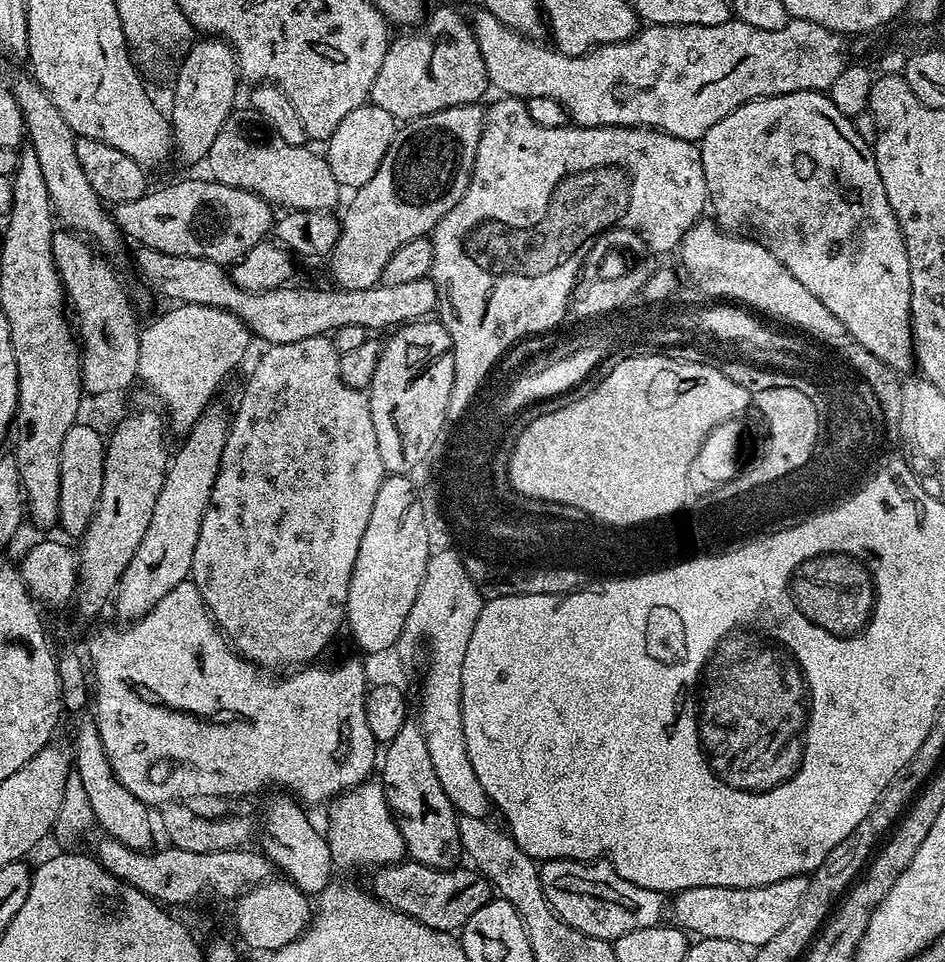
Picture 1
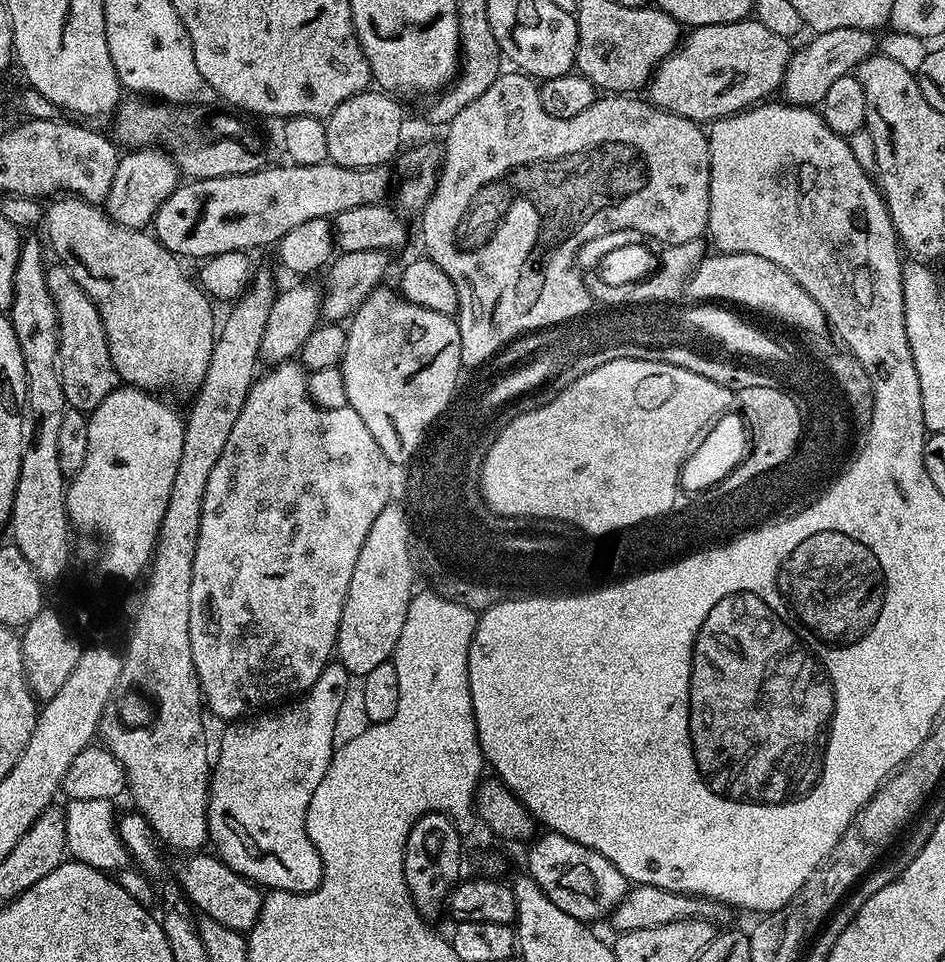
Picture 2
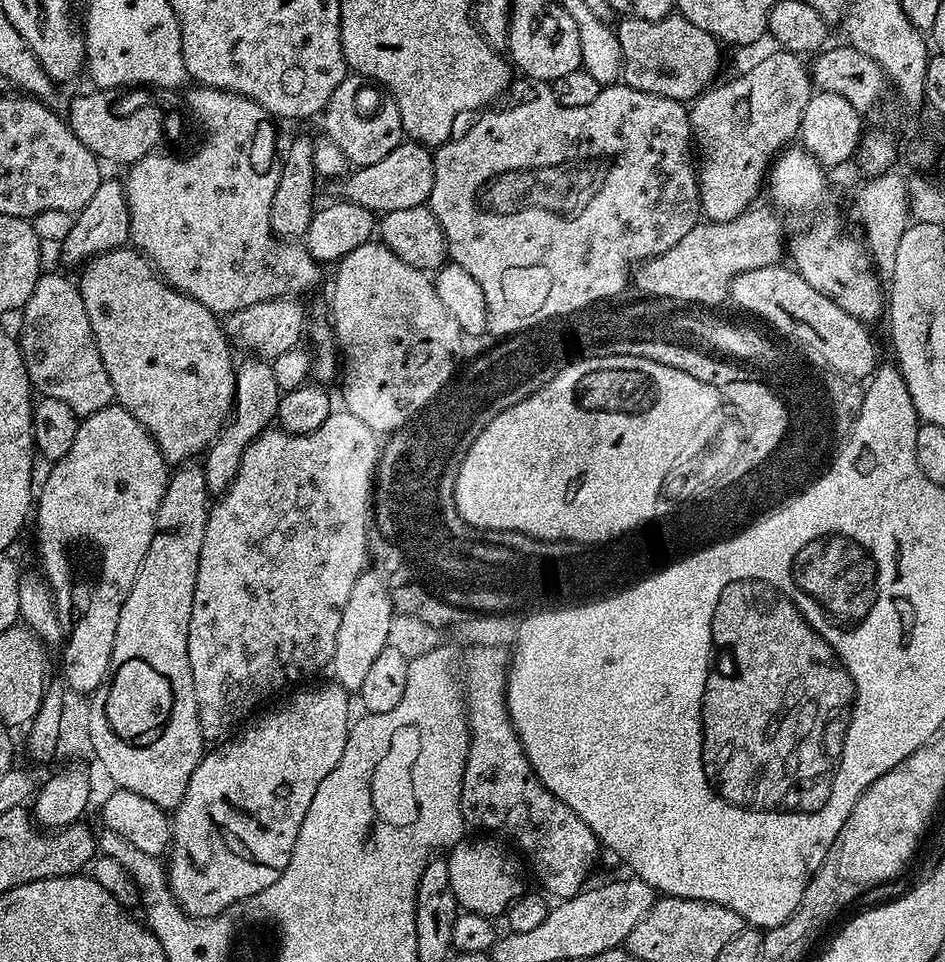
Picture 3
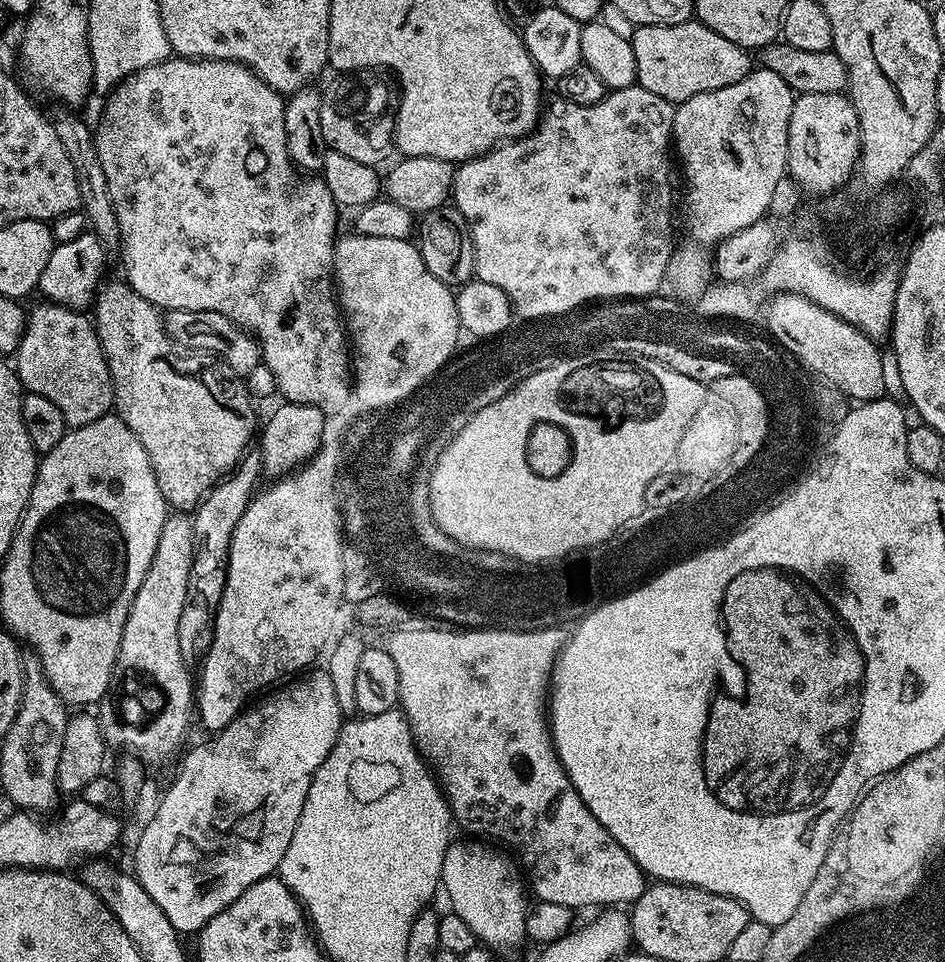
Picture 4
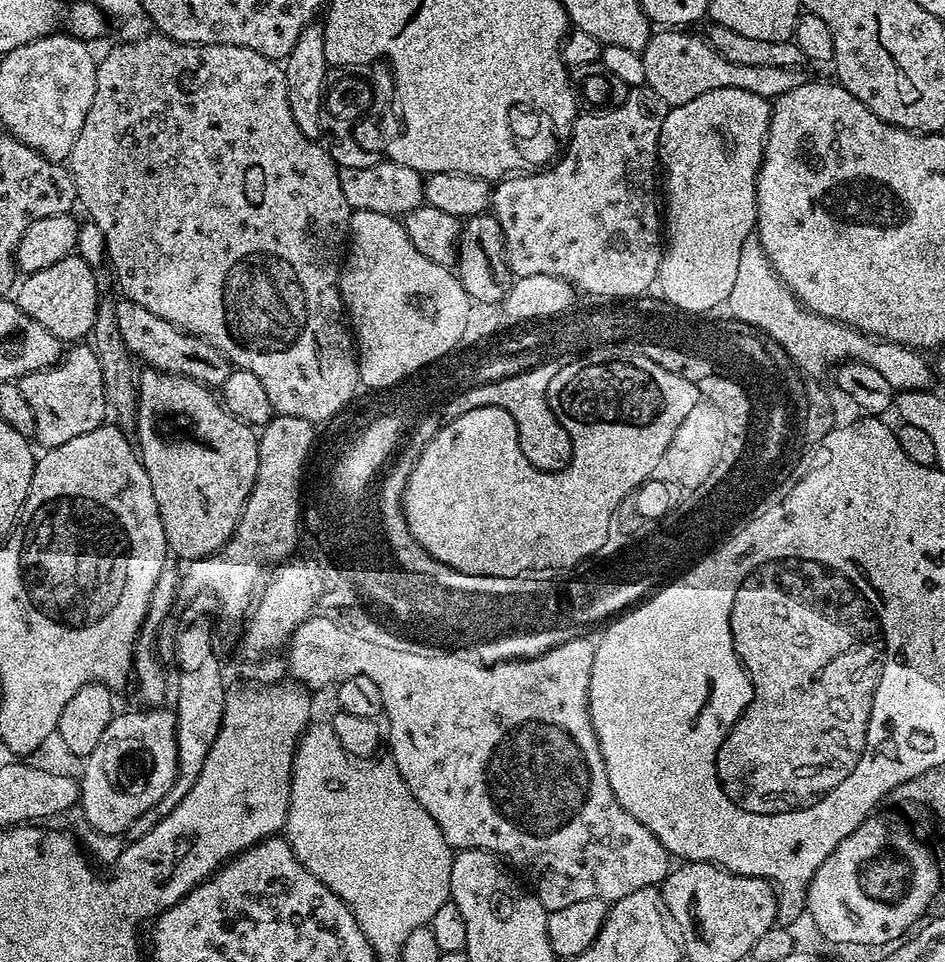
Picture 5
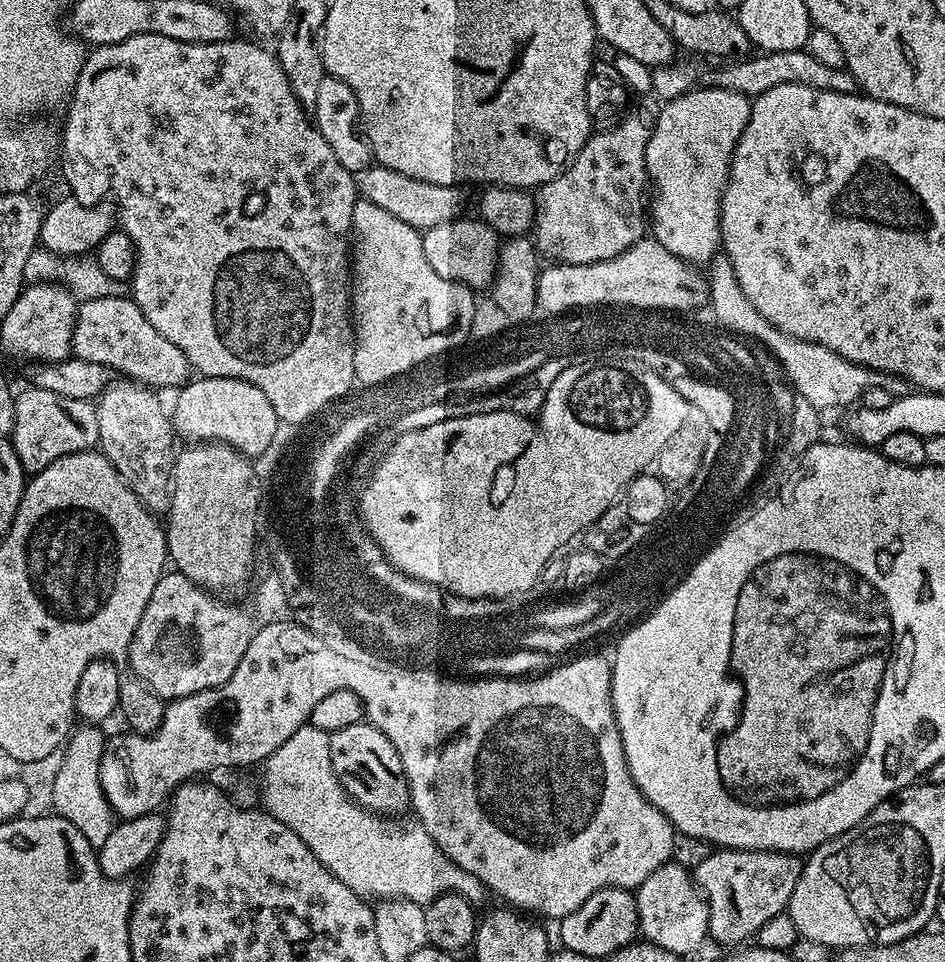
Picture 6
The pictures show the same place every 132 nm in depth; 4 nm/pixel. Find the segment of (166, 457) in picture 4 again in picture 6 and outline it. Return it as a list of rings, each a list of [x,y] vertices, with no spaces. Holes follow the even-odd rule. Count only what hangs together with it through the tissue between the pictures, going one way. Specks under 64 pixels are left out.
[[[196,442],[175,453],[172,505],[166,513],[168,559],[175,571],[213,594],[236,592],[252,576],[258,540],[252,537],[256,480],[238,449],[229,444]]]

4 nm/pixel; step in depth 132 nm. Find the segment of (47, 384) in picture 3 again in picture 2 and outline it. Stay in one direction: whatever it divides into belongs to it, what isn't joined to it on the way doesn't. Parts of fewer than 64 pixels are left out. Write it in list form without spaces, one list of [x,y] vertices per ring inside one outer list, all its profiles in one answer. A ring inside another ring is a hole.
[[[59,262],[53,265],[48,268],[46,286],[50,290],[50,298],[54,298],[58,314],[58,358],[62,390],[69,408],[91,414],[104,401],[106,394],[116,389],[121,379],[114,370],[110,346],[106,342],[106,330],[94,302],[88,297],[86,290],[82,290],[82,286],[74,282],[74,274],[70,274],[66,265]]]

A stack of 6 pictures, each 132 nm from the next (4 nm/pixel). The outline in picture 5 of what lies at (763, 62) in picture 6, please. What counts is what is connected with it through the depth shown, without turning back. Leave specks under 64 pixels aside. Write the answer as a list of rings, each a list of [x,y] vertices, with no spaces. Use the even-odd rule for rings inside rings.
[[[692,30],[653,31],[639,60],[641,66],[644,67],[643,83],[652,88],[654,94],[658,94],[658,98],[662,98],[669,106],[691,102],[693,98],[698,98],[701,94],[710,94],[710,90],[726,90],[727,88],[750,90],[750,94],[758,94],[771,102],[777,96],[786,94],[786,90],[794,90],[794,86],[802,86],[809,83],[810,80],[810,76],[804,73],[803,67],[741,66],[738,62],[730,62],[729,59],[722,58],[722,54],[718,54],[714,46],[710,46],[703,35],[695,36]]]

